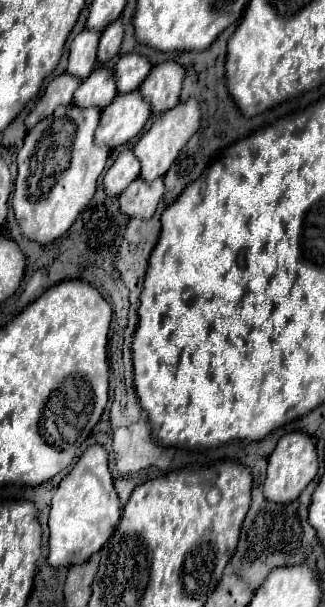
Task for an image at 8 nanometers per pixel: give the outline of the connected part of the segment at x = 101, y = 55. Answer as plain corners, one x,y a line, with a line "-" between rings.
120,21
110,23
102,35
100,35
100,45
98,45
98,63
106,63
110,61
114,55
118,55
120,51
120,43
124,37
124,27

